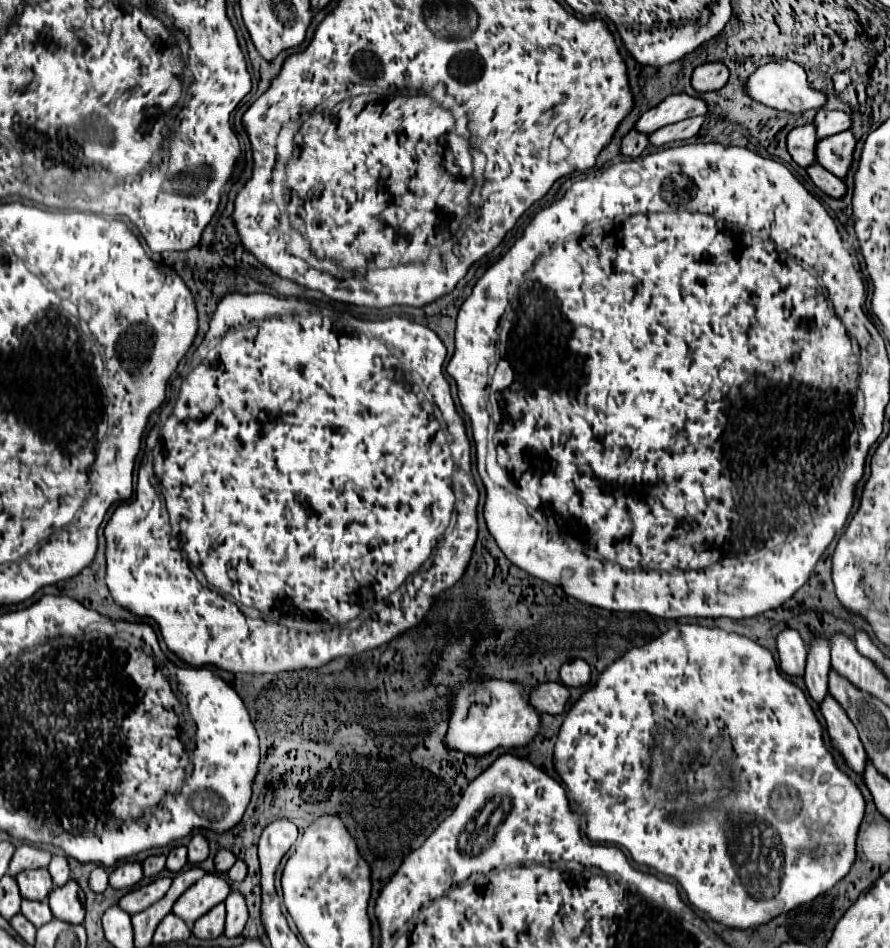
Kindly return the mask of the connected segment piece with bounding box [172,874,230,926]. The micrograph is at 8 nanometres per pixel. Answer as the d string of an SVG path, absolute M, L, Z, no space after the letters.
M206 874L176 900L172 912L182 918L188 926L192 926L208 910L224 902L228 894L230 886L220 874Z

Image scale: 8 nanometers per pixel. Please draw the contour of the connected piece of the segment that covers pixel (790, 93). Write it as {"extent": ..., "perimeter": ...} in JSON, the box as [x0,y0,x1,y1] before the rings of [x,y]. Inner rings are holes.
{"extent":[746,62,826,112],"perimeter":[[[770,62],[770,64],[764,64],[760,66],[748,80],[746,84],[746,90],[748,94],[766,104],[766,106],[772,106],[776,110],[786,110],[786,112],[806,112],[806,110],[818,110],[826,104],[826,94],[820,92],[820,90],[814,90],[808,86],[806,82],[806,72],[802,66],[794,64],[794,62]]]}

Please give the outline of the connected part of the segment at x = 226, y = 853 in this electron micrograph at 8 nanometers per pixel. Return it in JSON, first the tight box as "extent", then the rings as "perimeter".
{"extent":[214,850,236,874],"perimeter":[[[220,850],[220,852],[216,854],[216,858],[214,858],[216,872],[226,874],[226,872],[232,868],[234,862],[236,862],[236,858],[234,858],[234,854],[230,854],[230,850]]]}

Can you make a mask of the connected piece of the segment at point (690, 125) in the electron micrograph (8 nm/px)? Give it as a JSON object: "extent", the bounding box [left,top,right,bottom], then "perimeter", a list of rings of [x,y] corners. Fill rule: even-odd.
{"extent":[650,116,706,146],"perimeter":[[[696,116],[696,118],[686,118],[682,122],[676,122],[676,124],[662,126],[660,130],[650,134],[650,144],[664,146],[664,144],[670,144],[670,142],[690,140],[690,138],[694,138],[698,134],[698,130],[702,128],[704,120],[706,120],[704,116]]]}

